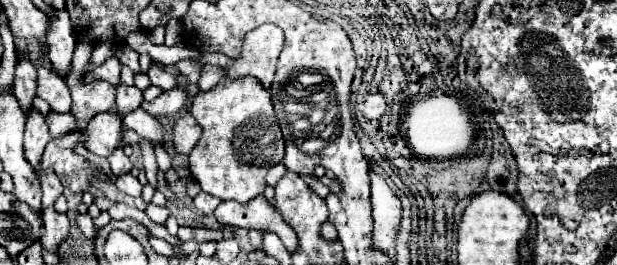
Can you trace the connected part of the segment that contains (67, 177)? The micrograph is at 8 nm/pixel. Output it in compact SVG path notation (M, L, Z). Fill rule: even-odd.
M83 128L69 132L59 140L51 140L41 158L41 170L53 168L53 172L61 178L63 186L69 188L73 194L87 192L95 178L105 176L101 168L97 168L93 162L75 152L75 146L79 142L85 142Z

